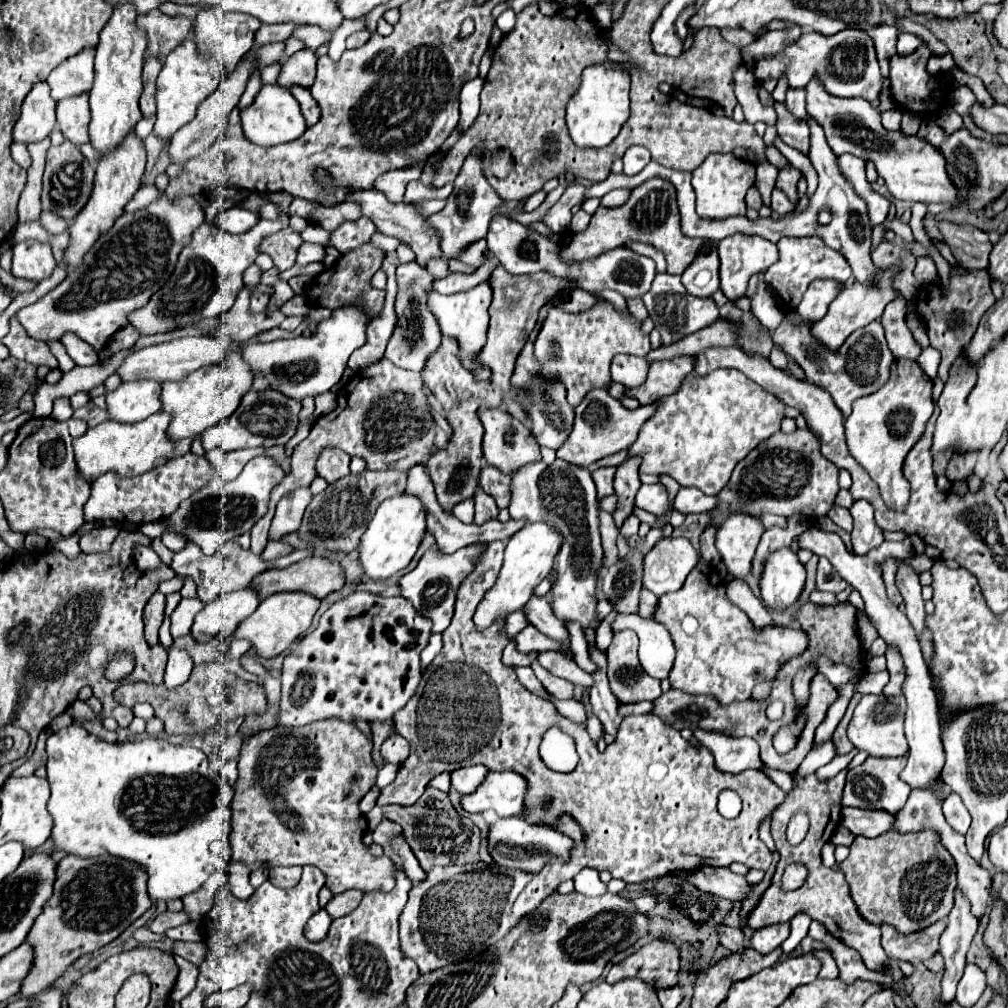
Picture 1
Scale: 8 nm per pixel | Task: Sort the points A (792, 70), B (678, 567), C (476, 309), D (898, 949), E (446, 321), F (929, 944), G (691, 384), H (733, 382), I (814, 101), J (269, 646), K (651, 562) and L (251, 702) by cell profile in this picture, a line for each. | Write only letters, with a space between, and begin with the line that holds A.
A
B K
C E
D F
G H
I
J
L

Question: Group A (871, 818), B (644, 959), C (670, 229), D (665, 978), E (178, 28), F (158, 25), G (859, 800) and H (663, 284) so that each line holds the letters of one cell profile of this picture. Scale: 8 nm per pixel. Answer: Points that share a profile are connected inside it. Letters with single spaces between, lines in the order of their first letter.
A
B D
C
E F
G
H

